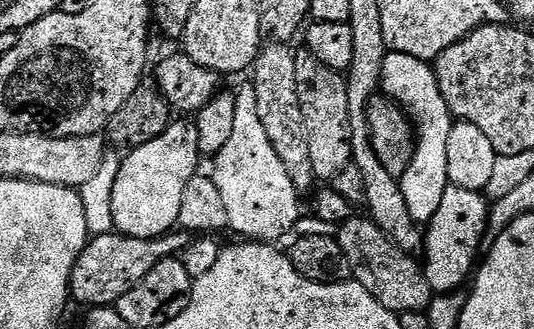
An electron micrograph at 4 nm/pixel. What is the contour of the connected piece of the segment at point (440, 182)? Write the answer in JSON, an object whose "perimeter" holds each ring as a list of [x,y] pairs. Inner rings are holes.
{"perimeter":[[[389,52],[382,62],[380,87],[383,95],[407,112],[408,119],[416,129],[414,158],[410,166],[406,166],[406,174],[402,174],[398,179],[402,195],[406,197],[406,206],[410,209],[410,218],[414,218],[417,226],[427,226],[438,213],[438,206],[441,205],[442,196],[449,185],[446,145],[450,143],[454,117],[446,106],[446,98],[442,98],[436,69],[427,60],[419,60],[401,52]]]}

